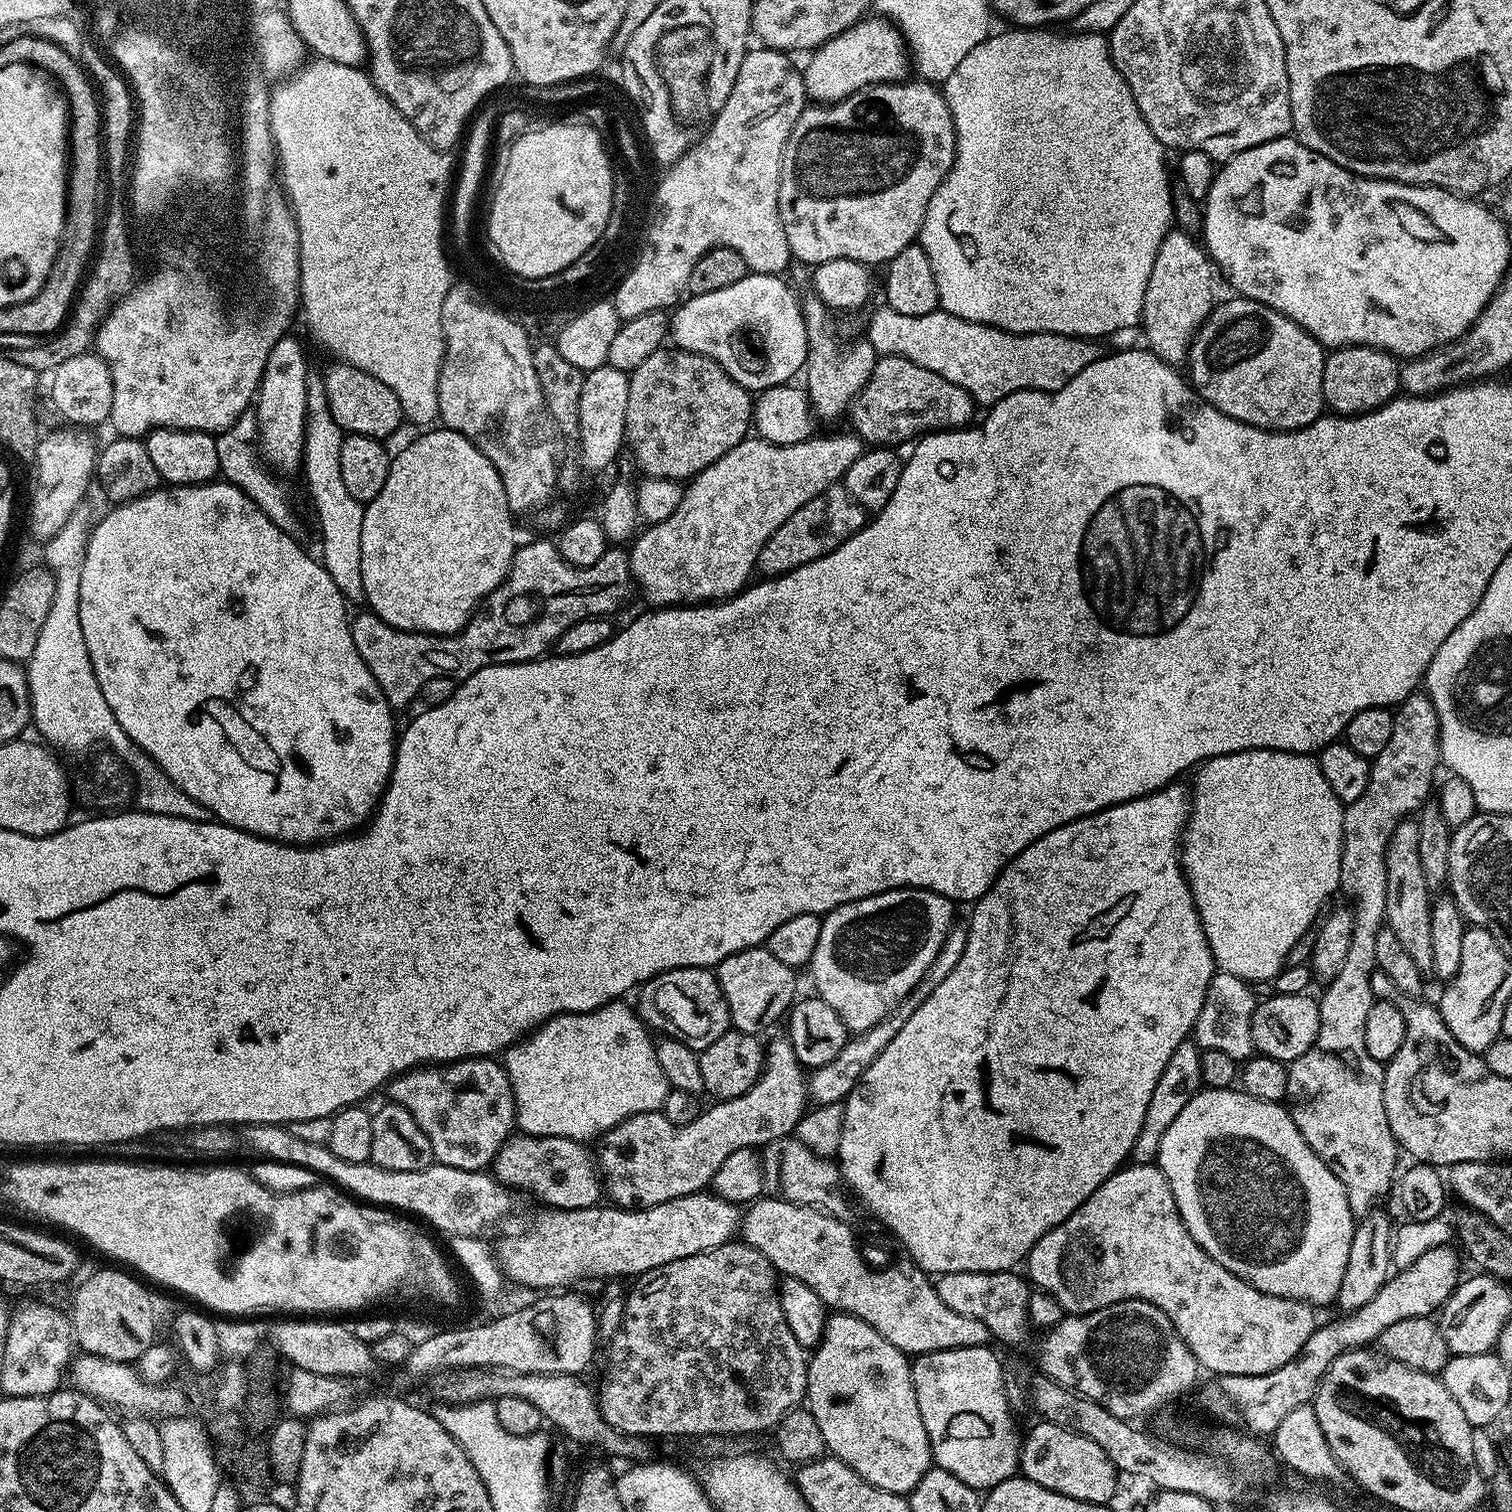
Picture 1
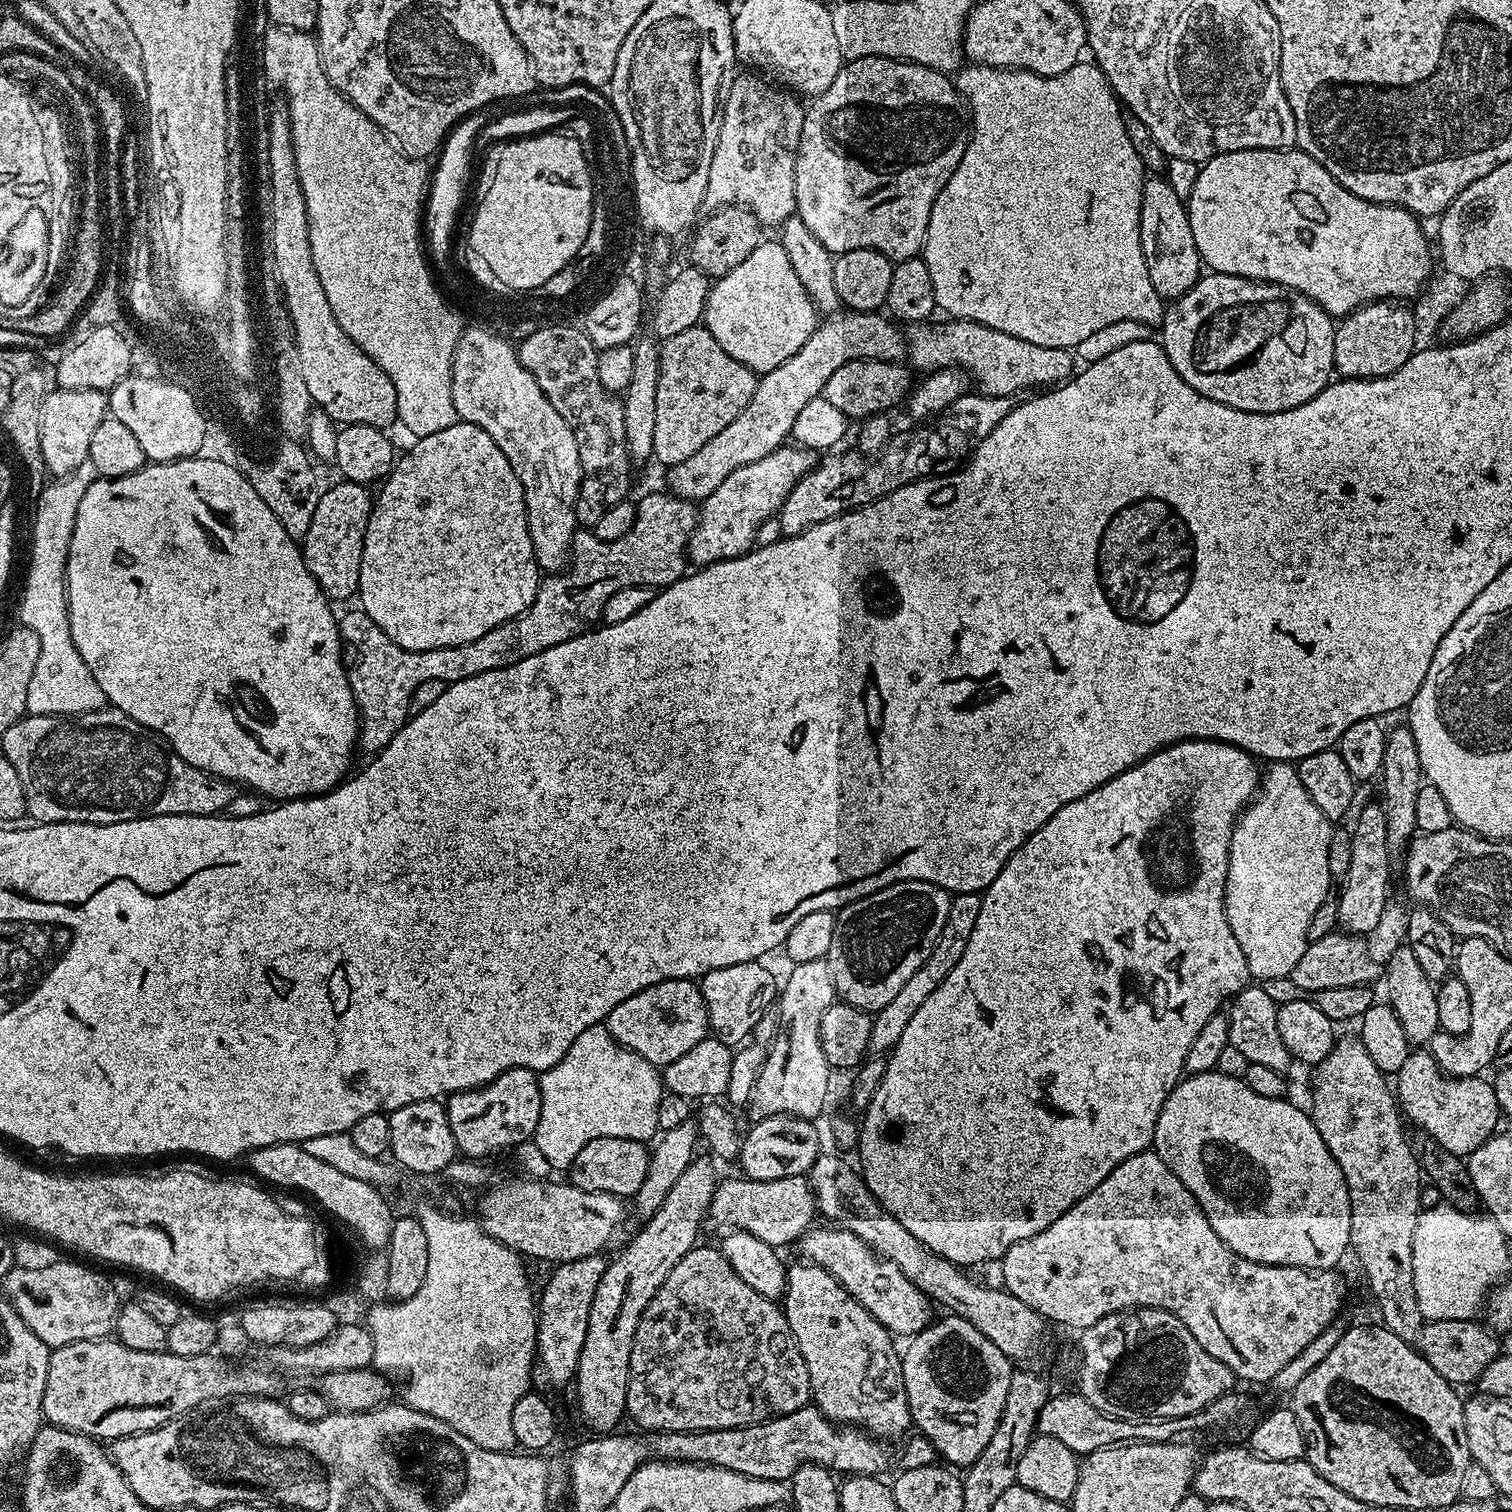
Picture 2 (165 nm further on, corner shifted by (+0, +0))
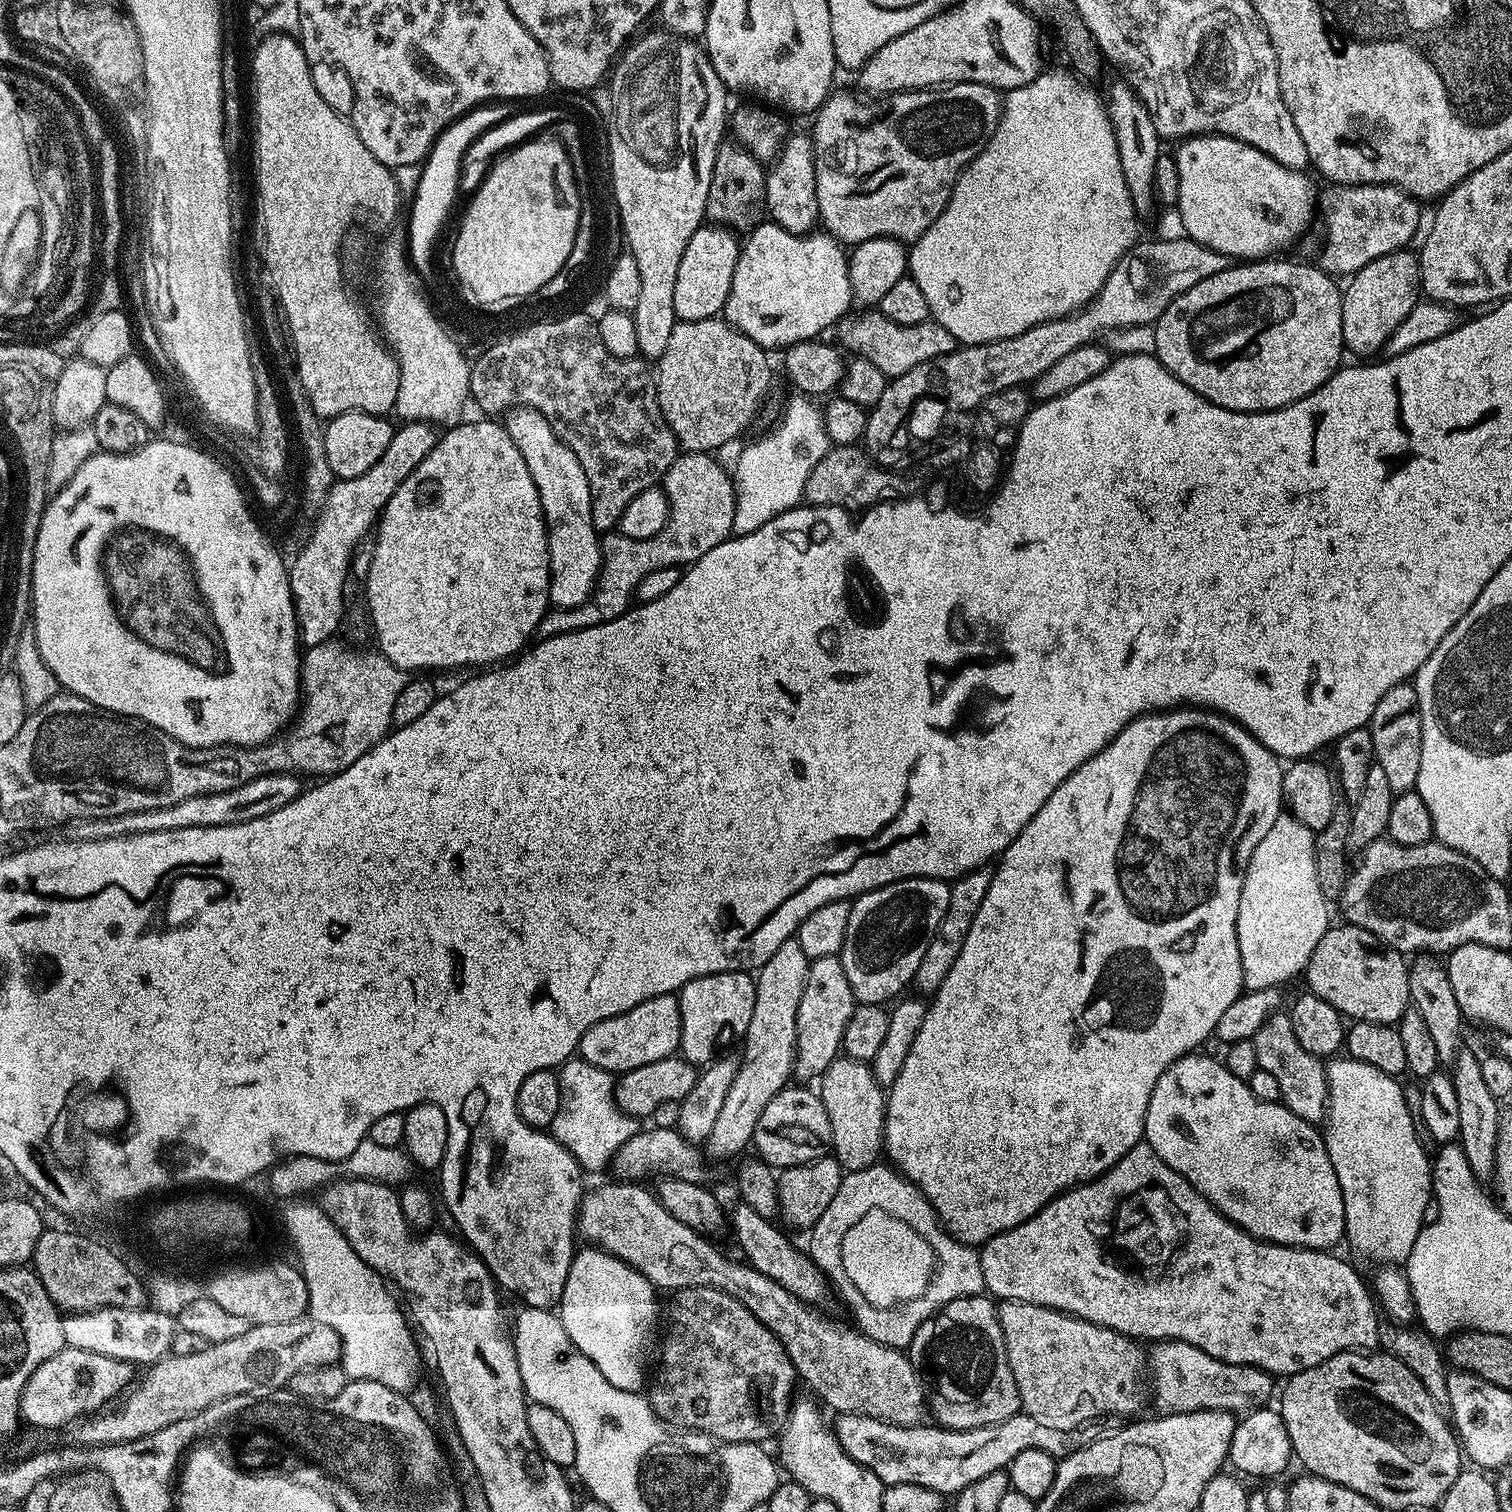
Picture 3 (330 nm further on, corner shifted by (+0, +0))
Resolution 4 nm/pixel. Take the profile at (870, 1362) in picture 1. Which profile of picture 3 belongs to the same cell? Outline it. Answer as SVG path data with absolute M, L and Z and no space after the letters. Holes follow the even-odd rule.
M742 1202L737 1203L737 1208L730 1212L730 1228L732 1224L732 1232L736 1235L736 1244L744 1251L743 1259L762 1274L774 1278L774 1282L778 1282L786 1290L790 1290L790 1294L794 1294L804 1303L820 1306L820 1303L827 1298L828 1292L830 1296L828 1277L814 1263L807 1251L799 1252L788 1241L783 1227L775 1228L772 1223L773 1221L769 1217L758 1214L758 1210L750 1210L750 1206L746 1206Z

